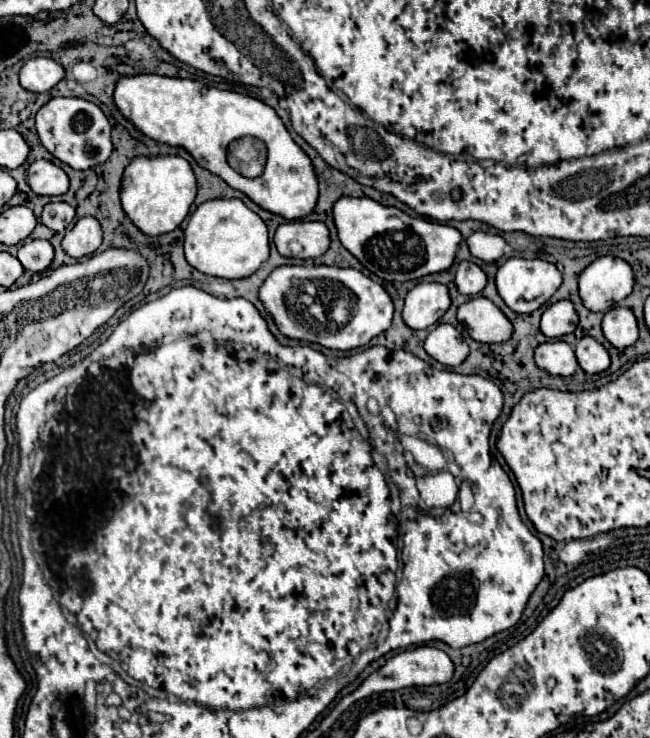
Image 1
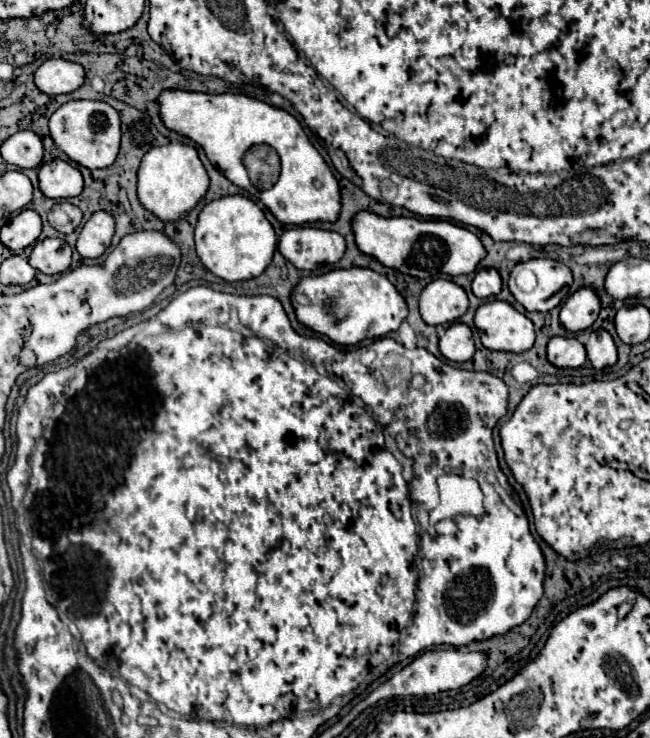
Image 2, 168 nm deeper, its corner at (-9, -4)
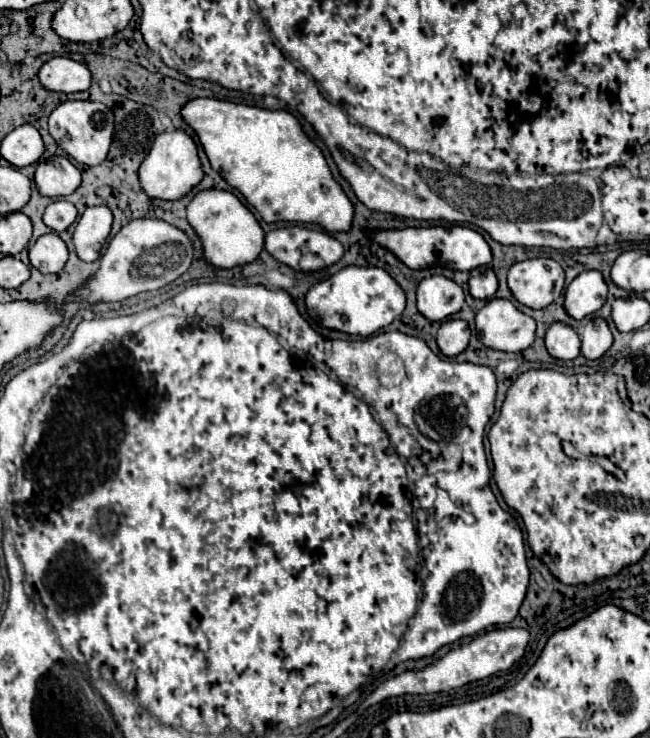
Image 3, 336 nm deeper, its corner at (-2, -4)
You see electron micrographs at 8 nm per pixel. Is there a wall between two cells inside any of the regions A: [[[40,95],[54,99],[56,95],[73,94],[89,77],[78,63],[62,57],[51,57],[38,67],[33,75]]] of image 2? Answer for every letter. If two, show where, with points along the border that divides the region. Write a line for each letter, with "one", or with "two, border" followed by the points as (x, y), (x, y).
A: one

